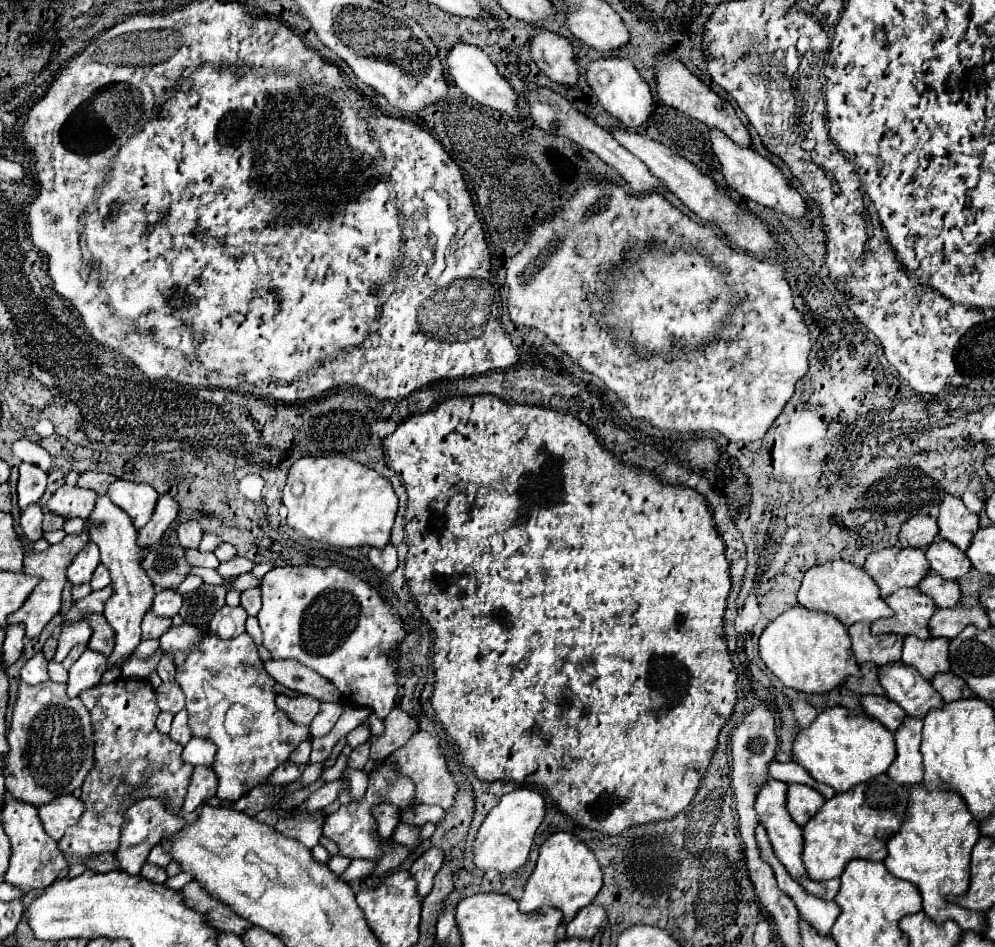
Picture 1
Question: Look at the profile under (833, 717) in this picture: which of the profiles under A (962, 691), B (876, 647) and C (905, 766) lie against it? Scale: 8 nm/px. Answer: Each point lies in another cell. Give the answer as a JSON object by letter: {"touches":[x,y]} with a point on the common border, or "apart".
{"A":"apart","B":"apart","C":{"touches":[895,751]}}

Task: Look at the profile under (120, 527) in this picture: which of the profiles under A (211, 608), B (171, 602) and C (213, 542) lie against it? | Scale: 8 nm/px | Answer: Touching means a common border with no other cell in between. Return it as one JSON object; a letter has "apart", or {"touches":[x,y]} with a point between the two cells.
{"A":"apart","B":{"touches":[152,600]},"C":"apart"}

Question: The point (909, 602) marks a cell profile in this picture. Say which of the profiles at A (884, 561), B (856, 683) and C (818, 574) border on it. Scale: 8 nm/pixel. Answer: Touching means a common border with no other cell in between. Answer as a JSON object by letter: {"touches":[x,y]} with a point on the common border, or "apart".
{"A":{"touches":[901,588]},"B":"apart","C":{"touches":[885,617]}}

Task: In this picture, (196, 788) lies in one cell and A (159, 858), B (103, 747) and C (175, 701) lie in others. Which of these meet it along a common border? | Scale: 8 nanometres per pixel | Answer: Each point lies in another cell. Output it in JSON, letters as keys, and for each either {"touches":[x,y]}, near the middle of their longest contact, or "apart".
{"A":"apart","B":{"touches":[186,790]},"C":"apart"}

